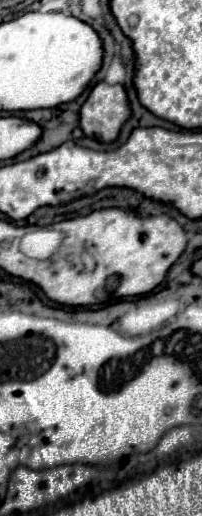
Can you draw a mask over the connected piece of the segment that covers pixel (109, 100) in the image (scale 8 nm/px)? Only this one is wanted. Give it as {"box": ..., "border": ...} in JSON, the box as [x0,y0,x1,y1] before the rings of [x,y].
{"box":[81,82,131,142],"border":[[[99,82],[89,98],[85,100],[83,108],[81,108],[81,128],[85,132],[85,136],[89,138],[95,138],[99,142],[113,142],[117,140],[123,124],[131,118],[131,106],[129,106],[129,98],[127,98],[127,92],[121,84],[107,84],[107,82]]]}

